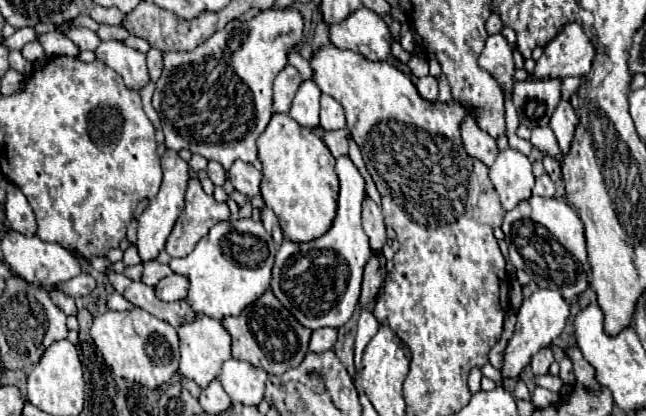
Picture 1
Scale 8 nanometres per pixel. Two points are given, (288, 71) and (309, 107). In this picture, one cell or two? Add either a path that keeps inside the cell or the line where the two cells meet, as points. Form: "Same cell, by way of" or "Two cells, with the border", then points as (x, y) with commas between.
Two cells, with the border (289, 113), (294, 97), (296, 96), (297, 90), (304, 81)

